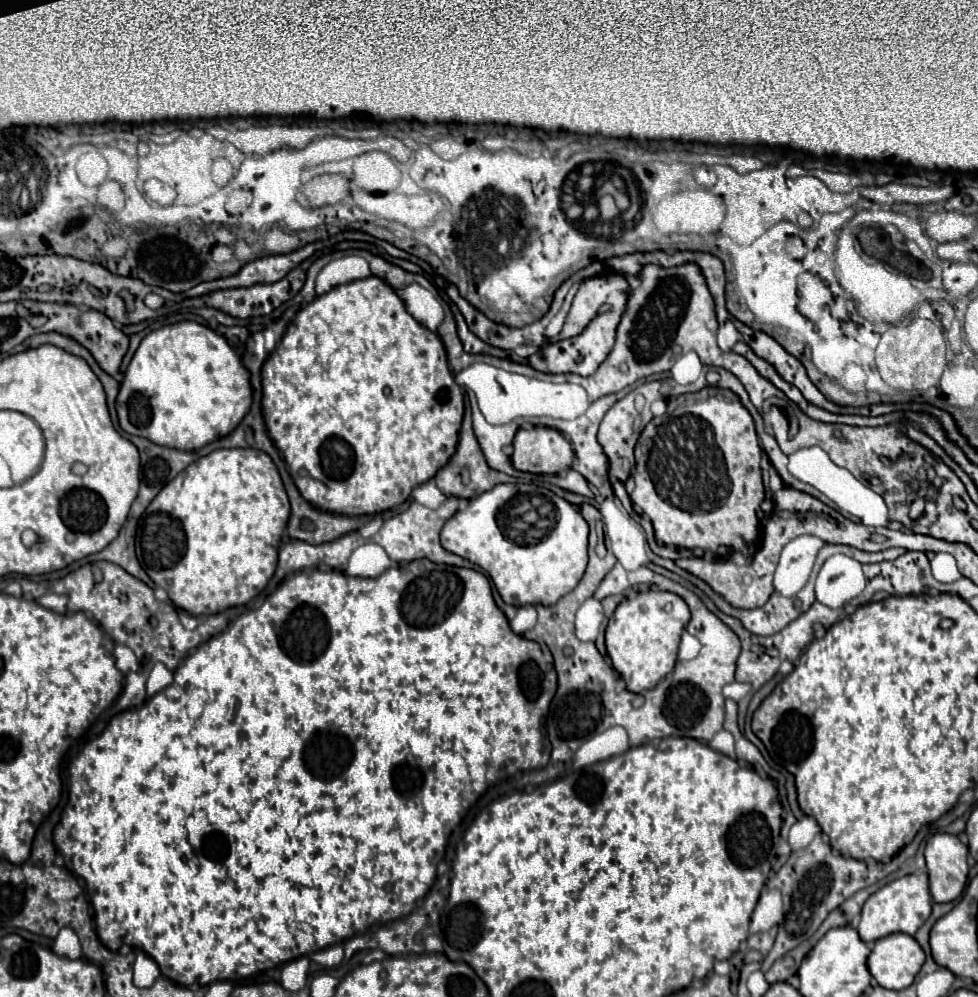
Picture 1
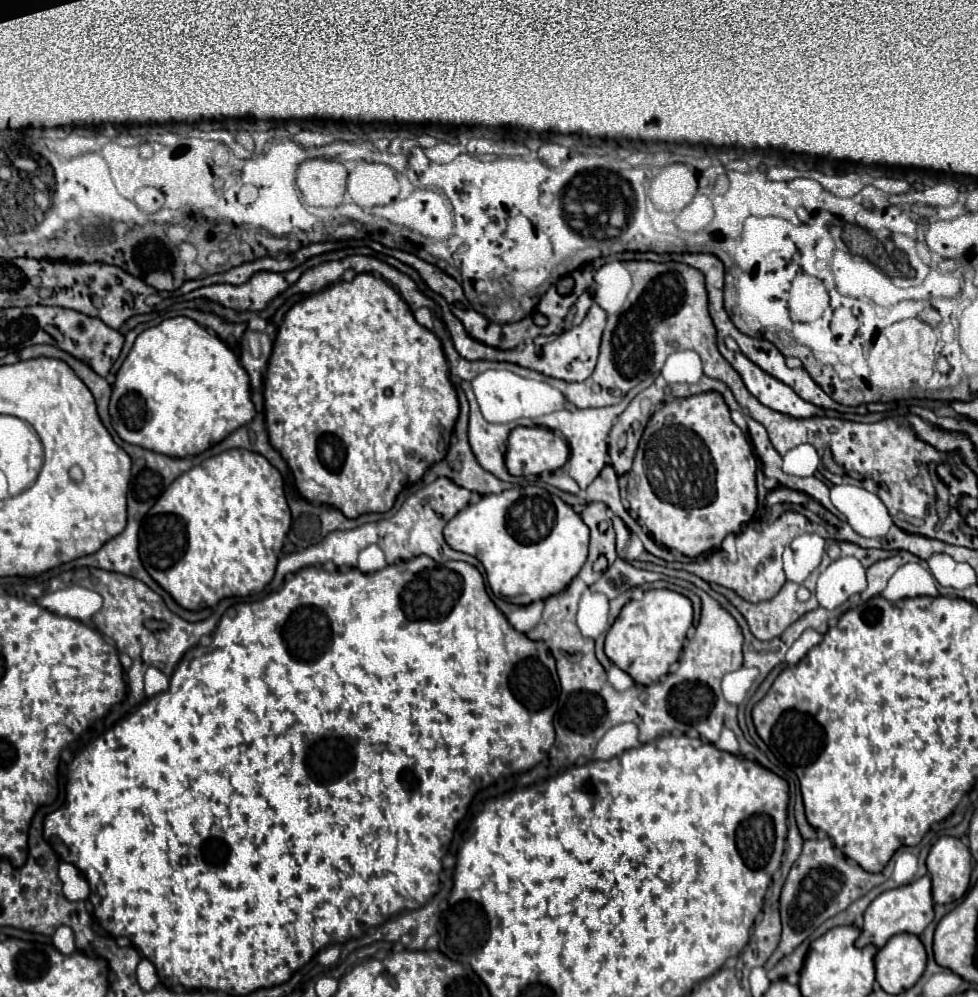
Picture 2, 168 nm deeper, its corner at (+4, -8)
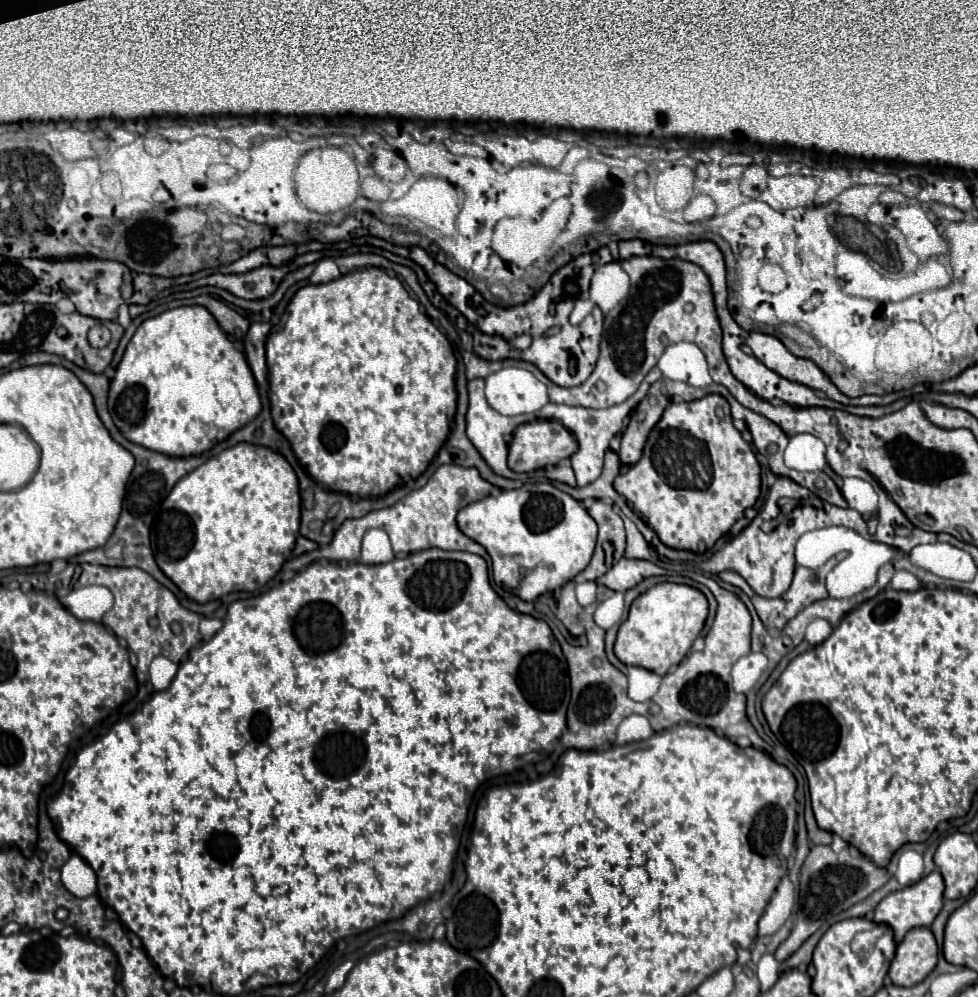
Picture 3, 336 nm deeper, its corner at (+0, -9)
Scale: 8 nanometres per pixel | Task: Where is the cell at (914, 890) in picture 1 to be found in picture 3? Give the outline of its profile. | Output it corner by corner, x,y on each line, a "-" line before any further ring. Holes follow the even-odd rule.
938,870
930,872
928,876
924,876
920,882
908,886
908,888
902,888
898,892
892,892
888,894
874,910
874,922
878,924
888,924
892,930
894,930
894,940
900,942
904,938
904,934
910,930
910,928
916,928
916,926
930,926
934,922
934,918
938,916
938,912
942,910
942,892
944,892
944,880
942,880
942,874

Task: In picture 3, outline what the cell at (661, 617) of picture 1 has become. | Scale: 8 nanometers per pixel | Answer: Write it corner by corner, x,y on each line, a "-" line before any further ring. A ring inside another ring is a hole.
660,582
632,602
630,614
618,630
614,652
626,666
640,666
656,674
666,674
672,666
678,666
692,648
696,636
704,628
706,616
708,600
700,590
686,584

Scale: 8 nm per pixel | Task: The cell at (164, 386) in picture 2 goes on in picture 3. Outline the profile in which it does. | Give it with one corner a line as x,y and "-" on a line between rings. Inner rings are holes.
180,306
144,320
110,382
108,410
122,436
144,448
168,456
194,456
226,440
260,414
260,396
246,356
234,348
216,318
204,306

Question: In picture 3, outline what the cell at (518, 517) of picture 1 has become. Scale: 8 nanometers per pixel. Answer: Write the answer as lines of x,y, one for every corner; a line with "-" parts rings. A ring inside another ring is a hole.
548,482
524,484
518,490
502,490
498,496
488,496
484,500
472,502
458,512
458,526
466,536
470,536
488,550
492,558
494,582
514,592
518,586
522,586
524,592
518,590
518,594
524,594
522,598
526,602
532,602
540,594
560,588
562,584
572,580
578,572
582,572
592,558
598,534
596,522
586,512
586,508
570,494
558,490

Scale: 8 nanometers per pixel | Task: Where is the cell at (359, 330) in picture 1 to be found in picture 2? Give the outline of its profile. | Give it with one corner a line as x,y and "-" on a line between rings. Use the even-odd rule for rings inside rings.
360,273
350,283
336,281
336,283
328,285
326,289
296,303
286,313
286,317
278,329
272,357
270,357
268,371
266,371
264,413
266,413
266,429
268,429
270,443
288,463
288,467
294,475
298,493
310,503
336,507
348,519
356,519
364,513
390,511
398,493
404,487
412,487
416,481
420,481
424,477
424,473
432,465
440,463
446,457
450,435
452,435
450,431
454,431
454,423
458,419
458,397
456,397
454,385
448,379
448,361
444,357
438,337
432,331
428,331
426,327
422,327
420,323
416,323
406,301
382,277
372,275
372,273

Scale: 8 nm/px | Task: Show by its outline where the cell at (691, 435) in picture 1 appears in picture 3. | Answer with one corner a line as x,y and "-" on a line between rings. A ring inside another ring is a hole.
706,394
692,402
668,404
644,446
642,458
624,474
618,474
614,488
632,504
634,512
648,522
666,546
704,554
744,516
744,510
756,502
761,491
761,468
752,446
744,442
732,424
728,402
720,394

